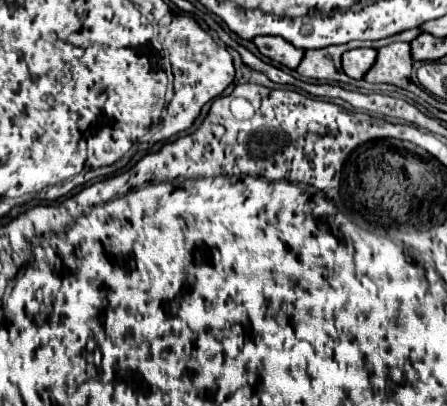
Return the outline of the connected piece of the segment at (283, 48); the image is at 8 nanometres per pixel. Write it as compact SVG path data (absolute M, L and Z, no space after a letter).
M256 36L254 44L258 46L258 50L266 58L270 58L272 62L282 64L282 66L286 66L290 70L294 70L300 64L300 60L304 58L304 50L294 48L292 44L288 44L280 36Z

